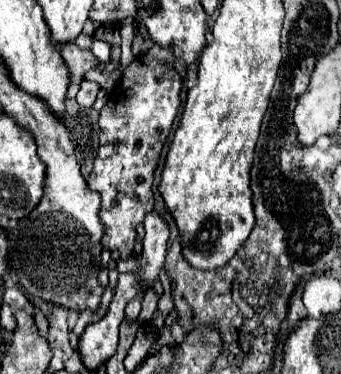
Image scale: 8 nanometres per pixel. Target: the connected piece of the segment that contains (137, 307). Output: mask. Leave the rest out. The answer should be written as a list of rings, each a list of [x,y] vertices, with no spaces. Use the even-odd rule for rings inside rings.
[[[143,292],[135,300],[131,300],[127,304],[127,308],[125,308],[125,318],[127,320],[135,320],[139,316],[139,312],[141,312],[141,300],[143,300]]]

